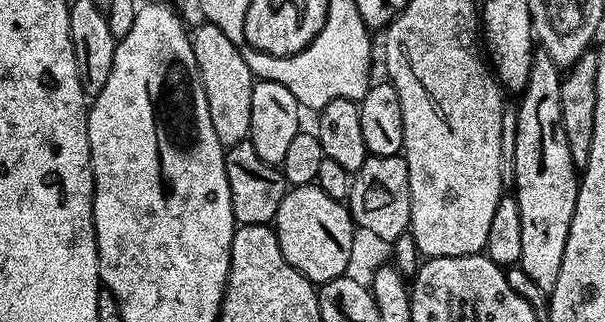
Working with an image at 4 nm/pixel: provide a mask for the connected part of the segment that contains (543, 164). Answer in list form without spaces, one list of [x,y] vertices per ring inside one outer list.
[[[541,48],[536,49],[529,80],[519,102],[519,115],[513,118],[517,128],[517,152],[515,153],[515,190],[513,196],[517,200],[517,208],[521,212],[521,254],[517,265],[528,273],[533,284],[541,288],[541,292],[550,296],[553,288],[557,288],[557,275],[561,272],[561,256],[565,256],[565,240],[569,240],[569,224],[573,220],[573,212],[577,204],[580,171],[576,169],[570,156],[569,143],[565,138],[561,116],[561,86],[564,75],[553,60]]]

